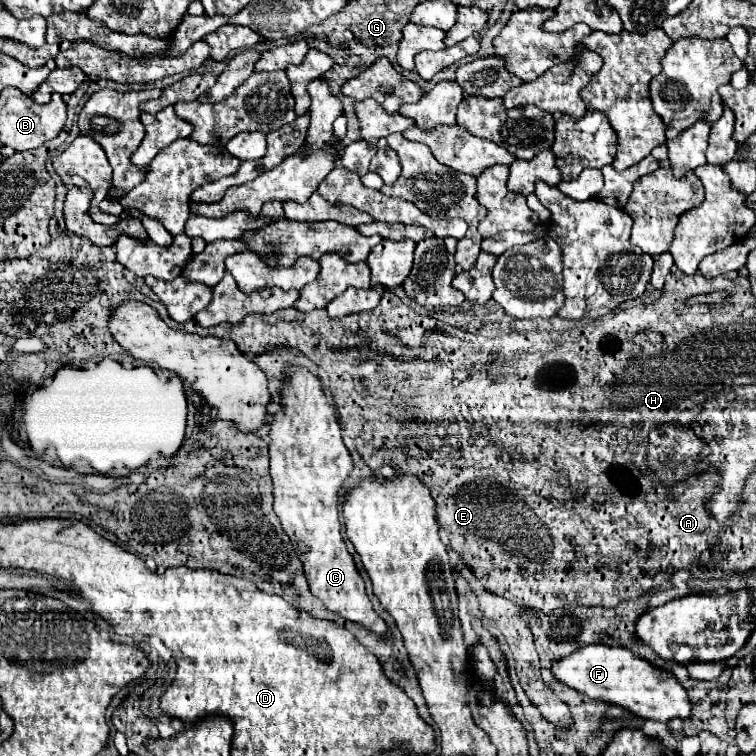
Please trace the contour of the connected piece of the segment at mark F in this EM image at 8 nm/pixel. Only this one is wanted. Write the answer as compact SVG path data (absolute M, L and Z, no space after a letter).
M589 644L573 652L571 656L553 662L553 674L569 688L609 704L617 704L639 718L669 722L671 718L689 718L691 700L681 682L669 672L647 660L635 656L627 648L609 648L605 644Z

